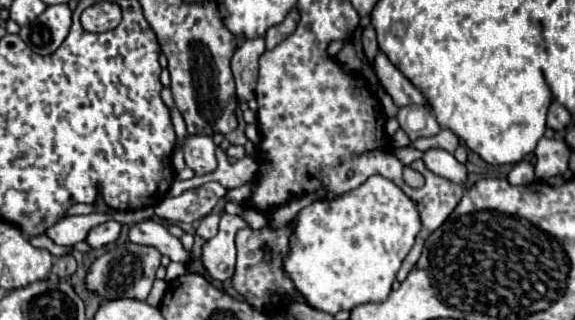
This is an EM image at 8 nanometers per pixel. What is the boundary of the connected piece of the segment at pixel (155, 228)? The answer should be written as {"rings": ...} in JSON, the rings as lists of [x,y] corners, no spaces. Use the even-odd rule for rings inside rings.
{"rings":[[[145,220],[135,224],[129,230],[129,240],[133,244],[143,244],[143,246],[153,246],[161,254],[169,256],[173,262],[189,264],[193,260],[191,252],[183,248],[181,240],[175,238],[159,220]]]}

